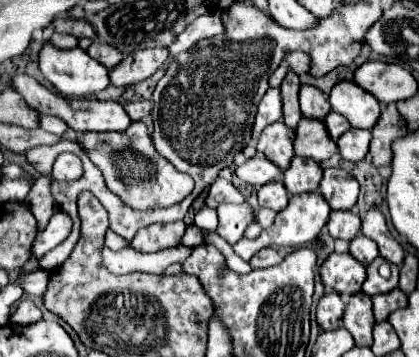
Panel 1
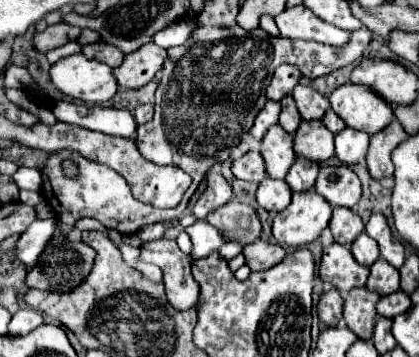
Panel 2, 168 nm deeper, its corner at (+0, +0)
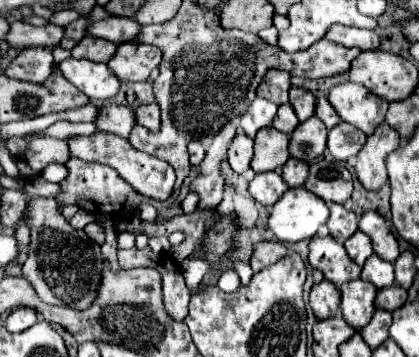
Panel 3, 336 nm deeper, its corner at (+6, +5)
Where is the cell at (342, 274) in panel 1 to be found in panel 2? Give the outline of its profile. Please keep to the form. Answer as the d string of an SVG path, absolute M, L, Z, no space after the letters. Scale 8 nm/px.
M332 243L330 247L324 249L320 263L320 279L332 283L338 291L346 293L366 285L368 267L356 263L352 251L346 245Z

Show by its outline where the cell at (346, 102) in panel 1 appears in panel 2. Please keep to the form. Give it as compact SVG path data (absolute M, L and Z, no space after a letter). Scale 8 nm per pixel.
M340 85L330 93L328 101L348 127L368 135L382 131L394 119L390 103L382 101L382 97L366 85Z

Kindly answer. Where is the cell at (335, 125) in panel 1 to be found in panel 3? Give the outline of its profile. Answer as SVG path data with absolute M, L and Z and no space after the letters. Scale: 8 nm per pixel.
M318 98L318 102L316 102L316 116L326 124L326 128L334 128L336 124L340 124L340 116L336 114L336 110L328 102L328 98Z

